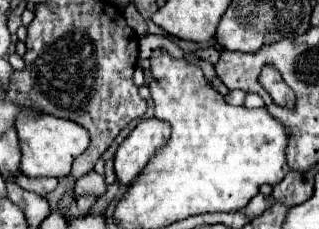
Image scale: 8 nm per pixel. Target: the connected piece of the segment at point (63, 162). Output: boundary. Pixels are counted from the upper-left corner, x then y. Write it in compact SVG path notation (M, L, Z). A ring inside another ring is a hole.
M49 114L35 116L35 120L19 120L19 146L21 146L21 172L29 178L65 178L71 164L89 146L89 132L81 124Z

